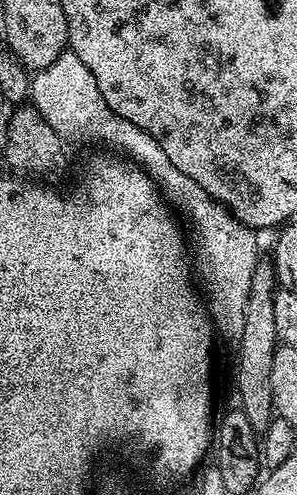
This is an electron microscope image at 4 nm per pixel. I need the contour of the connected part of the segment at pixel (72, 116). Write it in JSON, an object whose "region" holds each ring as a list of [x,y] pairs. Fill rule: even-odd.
{"region":[[[65,50],[58,56],[57,61],[50,63],[49,66],[40,69],[34,73],[29,84],[29,98],[32,105],[45,118],[47,123],[60,136],[73,138],[83,138],[85,140],[101,140],[110,142],[110,144],[121,150],[123,153],[131,156],[136,165],[139,165],[144,171],[150,175],[151,179],[158,185],[168,203],[174,206],[178,212],[187,211],[189,220],[193,228],[193,232],[197,238],[202,256],[207,259],[207,276],[211,280],[211,304],[209,300],[209,312],[212,323],[216,327],[216,331],[220,337],[227,338],[232,344],[237,344],[243,339],[245,328],[245,314],[247,313],[248,302],[251,295],[253,270],[259,263],[259,240],[258,233],[236,219],[230,211],[218,200],[214,200],[205,193],[194,182],[193,178],[189,178],[169,161],[165,155],[165,150],[161,148],[152,138],[151,135],[145,133],[139,127],[133,125],[125,118],[121,118],[113,109],[105,102],[105,98],[101,95],[101,90],[97,87],[97,80],[88,69],[84,62],[70,50]]]}

